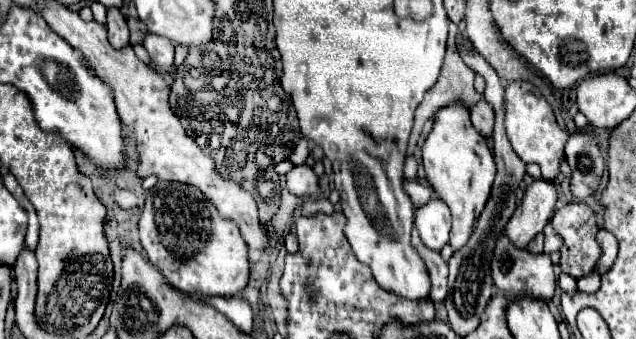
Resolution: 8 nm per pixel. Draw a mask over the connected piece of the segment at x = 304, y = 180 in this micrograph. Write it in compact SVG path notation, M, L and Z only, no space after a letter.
M308 164L294 166L294 170L290 170L286 174L286 182L288 182L288 190L298 198L320 194L318 176L312 172L312 168Z

